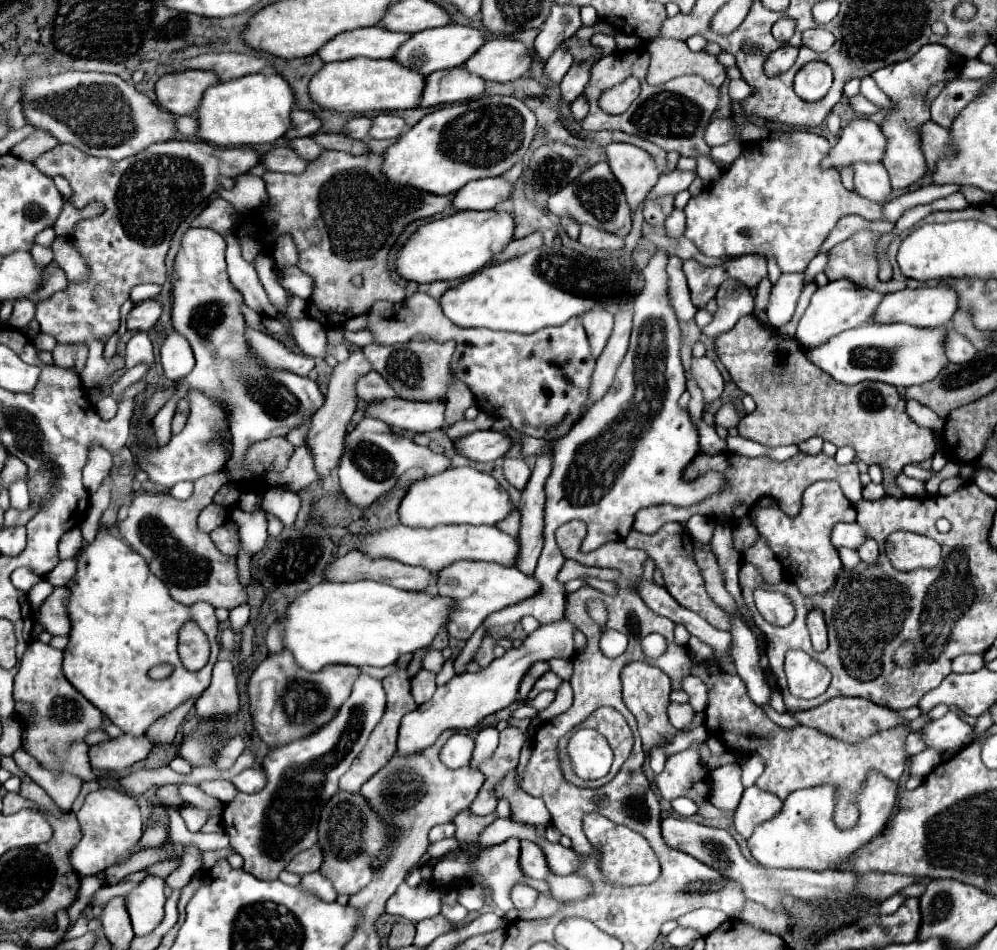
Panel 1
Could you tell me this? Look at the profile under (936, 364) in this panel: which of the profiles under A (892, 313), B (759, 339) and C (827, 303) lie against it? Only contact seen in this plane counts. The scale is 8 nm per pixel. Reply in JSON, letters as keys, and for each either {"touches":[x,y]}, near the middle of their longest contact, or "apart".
{"A":{"touches":[910,324]},"B":{"touches":[844,382]},"C":{"touches":[839,333]}}

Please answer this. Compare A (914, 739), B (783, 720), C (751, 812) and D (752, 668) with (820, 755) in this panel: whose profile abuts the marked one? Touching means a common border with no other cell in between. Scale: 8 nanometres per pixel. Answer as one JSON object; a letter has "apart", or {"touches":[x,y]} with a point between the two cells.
{"A":{"touches":[904,746]},"B":{"touches":[775,722]},"C":{"touches":[769,792]},"D":{"touches":[746,688]}}

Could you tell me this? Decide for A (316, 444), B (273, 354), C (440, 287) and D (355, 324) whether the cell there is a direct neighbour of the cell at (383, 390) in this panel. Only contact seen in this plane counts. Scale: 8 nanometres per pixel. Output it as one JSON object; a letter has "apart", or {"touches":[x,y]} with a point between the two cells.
{"A":{"touches":[356,384]},"B":"apart","C":"apart","D":"apart"}

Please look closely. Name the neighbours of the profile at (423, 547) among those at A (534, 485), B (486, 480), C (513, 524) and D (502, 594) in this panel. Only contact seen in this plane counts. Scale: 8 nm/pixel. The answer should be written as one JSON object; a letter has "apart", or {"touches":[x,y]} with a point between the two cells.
{"A":{"touches":[519,550]},"B":{"touches":[447,524]},"C":{"touches":[505,531]},"D":{"touches":[476,561]}}

